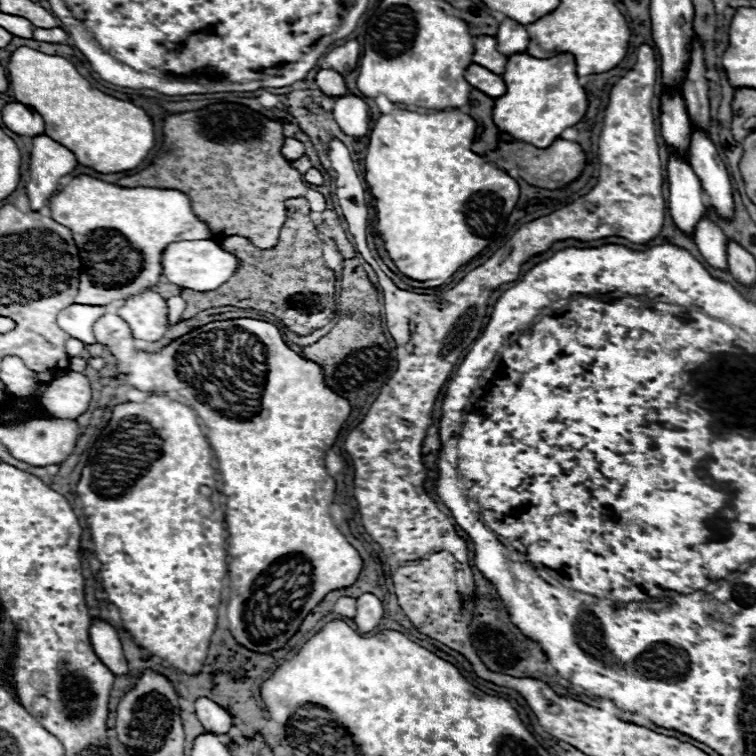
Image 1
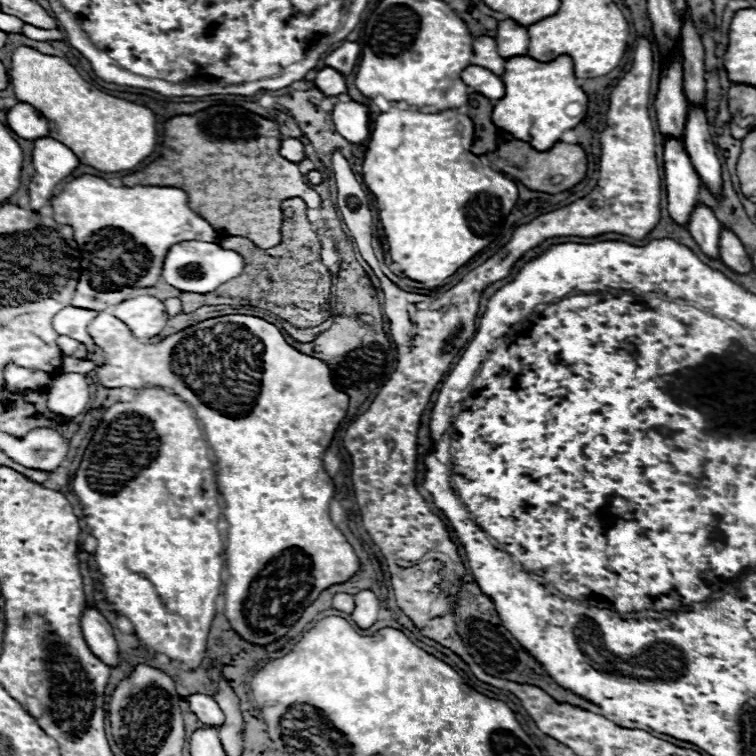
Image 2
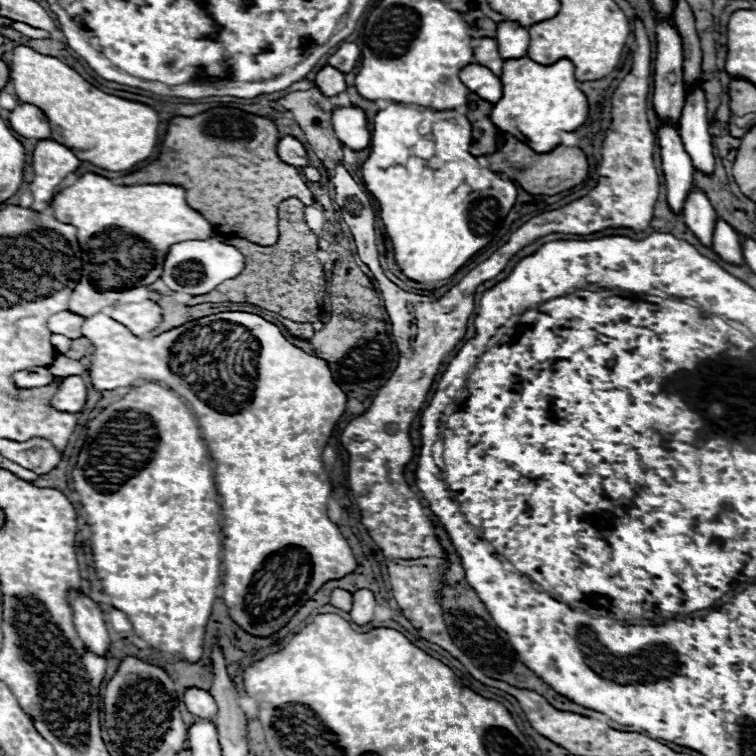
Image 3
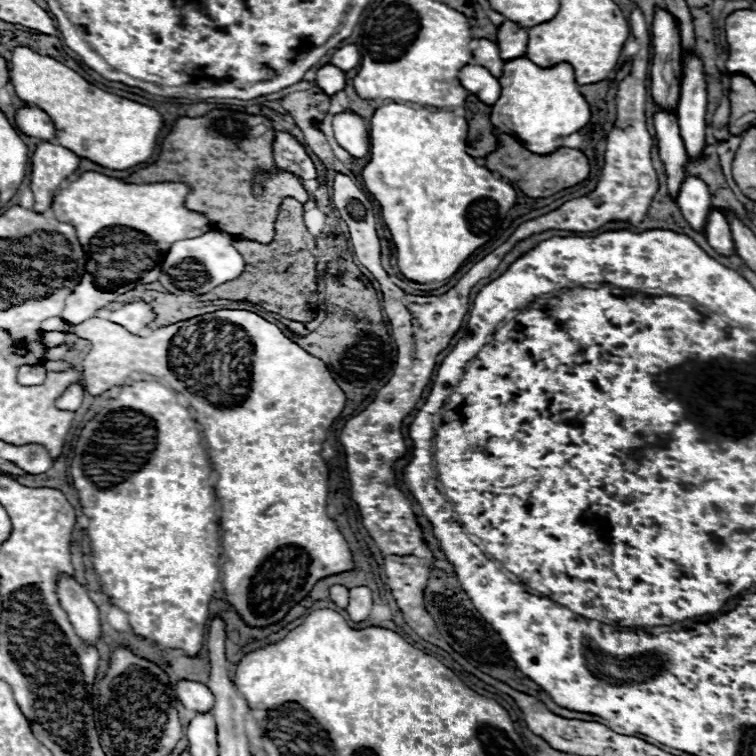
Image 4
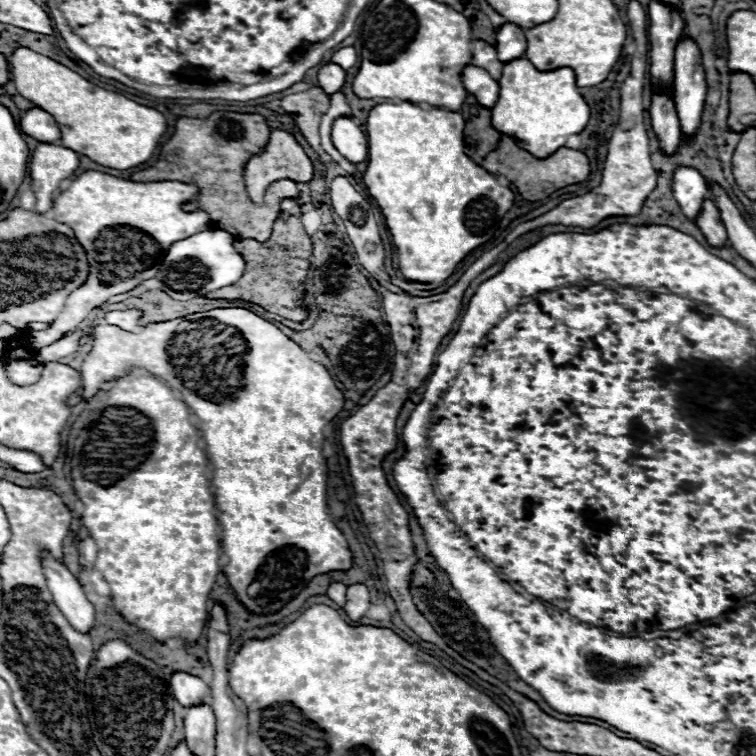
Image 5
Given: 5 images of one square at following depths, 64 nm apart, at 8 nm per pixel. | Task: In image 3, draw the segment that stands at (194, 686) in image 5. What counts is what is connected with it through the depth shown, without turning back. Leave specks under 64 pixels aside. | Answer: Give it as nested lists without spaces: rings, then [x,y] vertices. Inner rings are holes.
[[[186,690],[184,692],[184,704],[188,708],[190,714],[194,714],[200,720],[214,720],[218,714],[218,706],[214,702],[214,698],[206,692],[206,690]]]

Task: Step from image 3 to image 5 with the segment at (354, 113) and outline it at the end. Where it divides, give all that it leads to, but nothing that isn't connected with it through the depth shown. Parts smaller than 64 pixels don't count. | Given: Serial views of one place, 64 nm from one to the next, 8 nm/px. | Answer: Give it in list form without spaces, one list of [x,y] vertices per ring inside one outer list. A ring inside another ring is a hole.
[[[340,116],[332,126],[332,142],[342,156],[350,162],[362,162],[368,156],[368,140],[364,130],[354,122],[354,118]]]

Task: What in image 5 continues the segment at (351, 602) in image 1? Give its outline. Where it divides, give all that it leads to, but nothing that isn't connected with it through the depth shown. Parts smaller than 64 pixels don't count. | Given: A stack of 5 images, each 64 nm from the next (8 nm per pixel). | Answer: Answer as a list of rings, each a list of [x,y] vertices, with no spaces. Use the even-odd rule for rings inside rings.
[[[334,582],[328,586],[328,598],[334,600],[338,606],[344,606],[346,604],[346,586],[340,584],[340,582]]]

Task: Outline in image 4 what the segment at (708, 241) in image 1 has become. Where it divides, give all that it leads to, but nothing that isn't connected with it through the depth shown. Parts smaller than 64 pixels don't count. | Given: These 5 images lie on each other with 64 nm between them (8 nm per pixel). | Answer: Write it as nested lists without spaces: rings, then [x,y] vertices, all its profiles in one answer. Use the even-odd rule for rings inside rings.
[[[686,176],[682,184],[682,192],[678,194],[678,206],[686,222],[700,234],[706,234],[706,220],[712,210],[708,186],[694,176]]]

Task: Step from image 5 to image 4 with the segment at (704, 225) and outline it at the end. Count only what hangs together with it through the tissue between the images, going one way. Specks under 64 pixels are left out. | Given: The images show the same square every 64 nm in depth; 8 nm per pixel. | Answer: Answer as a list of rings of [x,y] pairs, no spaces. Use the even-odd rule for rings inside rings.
[[[712,208],[712,214],[708,216],[706,238],[708,238],[708,244],[710,244],[718,254],[724,254],[724,256],[736,254],[728,220],[726,220],[724,214],[718,212],[716,208]]]

